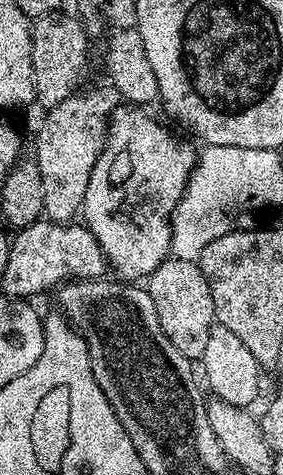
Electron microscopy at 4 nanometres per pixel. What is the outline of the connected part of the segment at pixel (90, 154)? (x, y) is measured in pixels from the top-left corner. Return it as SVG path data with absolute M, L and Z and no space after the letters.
M111 86L83 92L47 109L43 113L44 121L36 132L34 159L38 170L42 170L44 216L57 222L72 222L81 215L86 186L89 185L92 167L104 148L109 120L122 104L119 90Z

